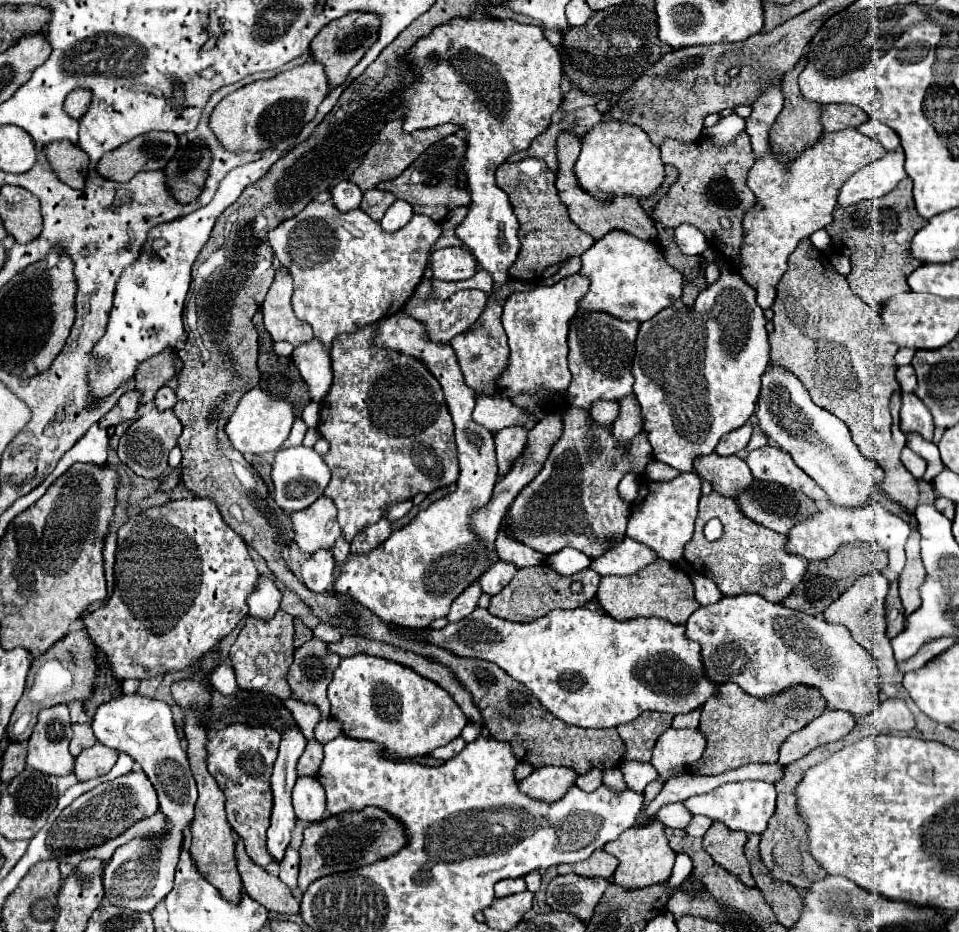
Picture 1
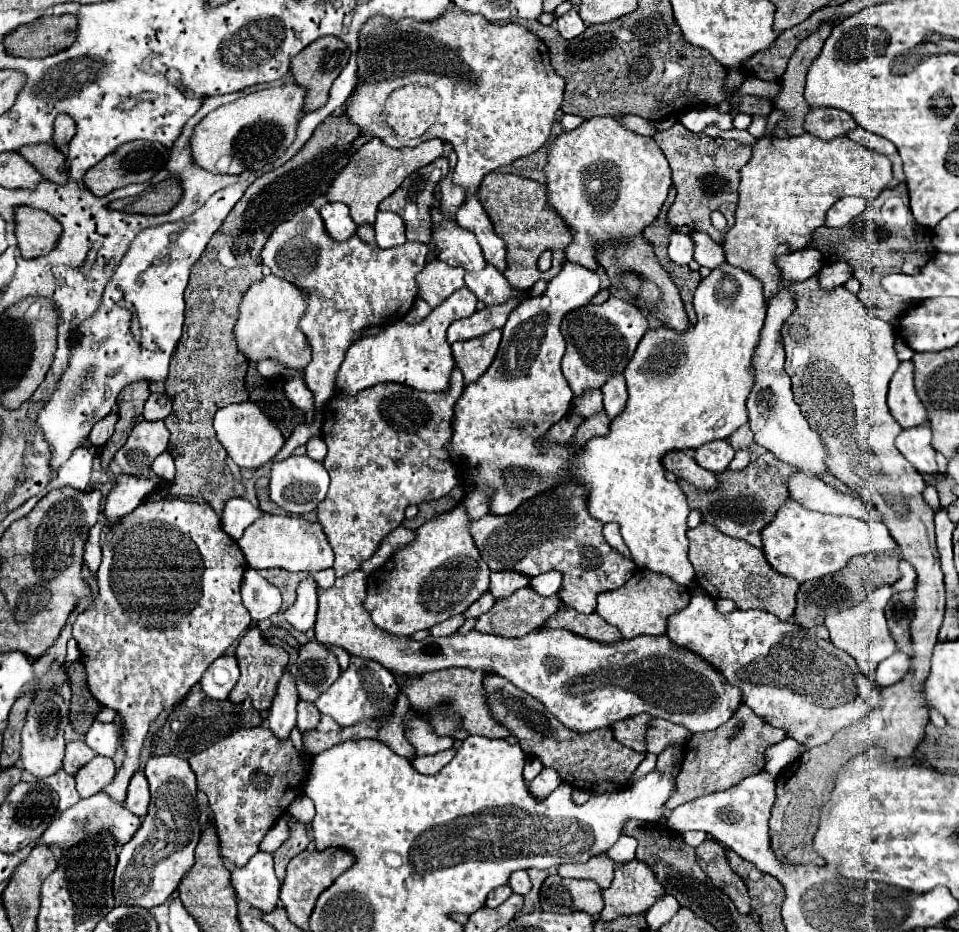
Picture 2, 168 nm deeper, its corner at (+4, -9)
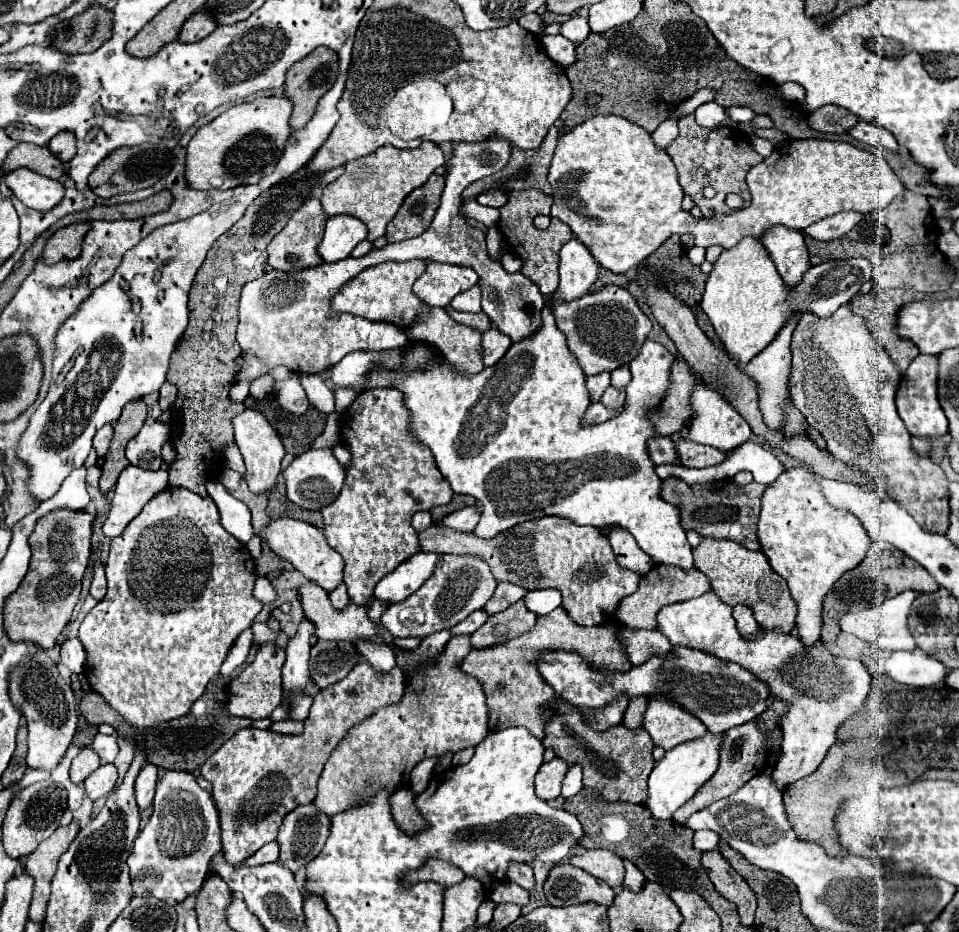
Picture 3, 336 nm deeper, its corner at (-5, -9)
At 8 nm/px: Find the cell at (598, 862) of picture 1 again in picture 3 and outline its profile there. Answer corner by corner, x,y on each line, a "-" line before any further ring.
597,848
583,850
581,854
571,856
571,864
601,878
615,892
621,890
621,884
625,878
625,868
623,868
623,860
617,854
613,854
609,850
597,850

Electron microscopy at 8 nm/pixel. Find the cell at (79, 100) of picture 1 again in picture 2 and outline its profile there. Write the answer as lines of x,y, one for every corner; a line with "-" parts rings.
58,114
56,122
54,122
54,142
66,144
72,140
72,136
76,134
76,122
70,114

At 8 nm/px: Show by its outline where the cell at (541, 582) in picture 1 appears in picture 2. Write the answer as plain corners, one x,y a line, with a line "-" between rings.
526,586
526,588
520,588
516,590
514,594
506,596
506,598
500,598
496,600
496,604
492,606
492,610
484,612
478,622
476,622
476,630
480,632
488,632
488,634
498,634
498,636
524,636
532,630
538,630
550,616
554,616
560,608
560,596
554,594
554,596
540,596
534,588

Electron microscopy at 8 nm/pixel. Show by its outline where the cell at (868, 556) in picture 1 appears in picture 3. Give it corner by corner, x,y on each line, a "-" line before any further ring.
871,544
871,550
867,552
865,560
853,568
851,572
843,574
843,578
839,578
839,582
835,582
831,594
827,594
825,604
823,604
823,634
821,634
821,642
835,642
837,636
841,634
839,628
839,618
847,612
857,612
863,608
869,608
873,604
879,604
883,598
893,598
905,590
915,590
915,592
935,592
939,588
939,584
933,580
933,576
923,570
923,566
919,566
917,562
911,562
909,558
905,558
903,552
895,550
889,544

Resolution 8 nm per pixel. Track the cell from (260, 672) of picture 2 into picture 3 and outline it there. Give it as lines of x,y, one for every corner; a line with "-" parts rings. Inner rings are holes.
263,644
257,654
255,660
229,684
229,700
227,700
227,710
233,716
239,718
251,718
251,720
261,720
267,718
281,702
279,702
279,692
281,688
281,668
285,662
285,650
271,646
271,644
-
275,690
277,690
277,702
275,702

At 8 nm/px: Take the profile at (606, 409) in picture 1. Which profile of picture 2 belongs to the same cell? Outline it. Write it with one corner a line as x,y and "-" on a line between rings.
592,390
590,394
582,394
582,398
574,398
572,402
572,412
580,418
590,418
598,412
602,412
602,392
600,390

